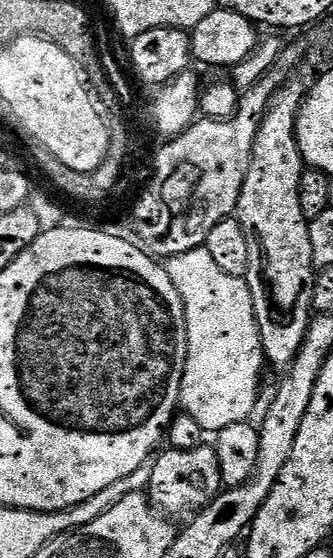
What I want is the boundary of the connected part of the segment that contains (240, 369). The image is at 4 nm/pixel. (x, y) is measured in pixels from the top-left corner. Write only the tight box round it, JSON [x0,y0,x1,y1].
[166,247,266,433]

